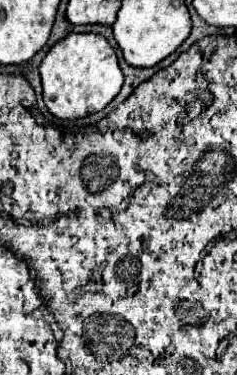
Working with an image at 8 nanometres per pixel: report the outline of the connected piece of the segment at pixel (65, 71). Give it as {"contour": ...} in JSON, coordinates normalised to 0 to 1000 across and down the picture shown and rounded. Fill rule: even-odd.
{"contour":[[[291,88],[241,109],[165,173],[181,216],[181,269],[215,307],[249,317],[342,317],[435,296],[511,243],[519,195],[477,125],[409,88]]]}

